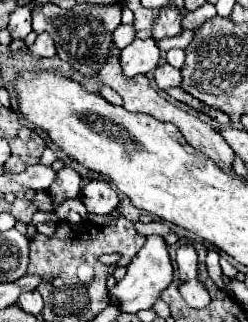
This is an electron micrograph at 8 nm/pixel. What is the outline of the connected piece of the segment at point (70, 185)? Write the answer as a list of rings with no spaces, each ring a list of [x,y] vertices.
[[[65,166],[57,172],[57,180],[51,184],[49,192],[53,196],[55,206],[65,198],[75,198],[81,194],[81,176],[73,168]]]

